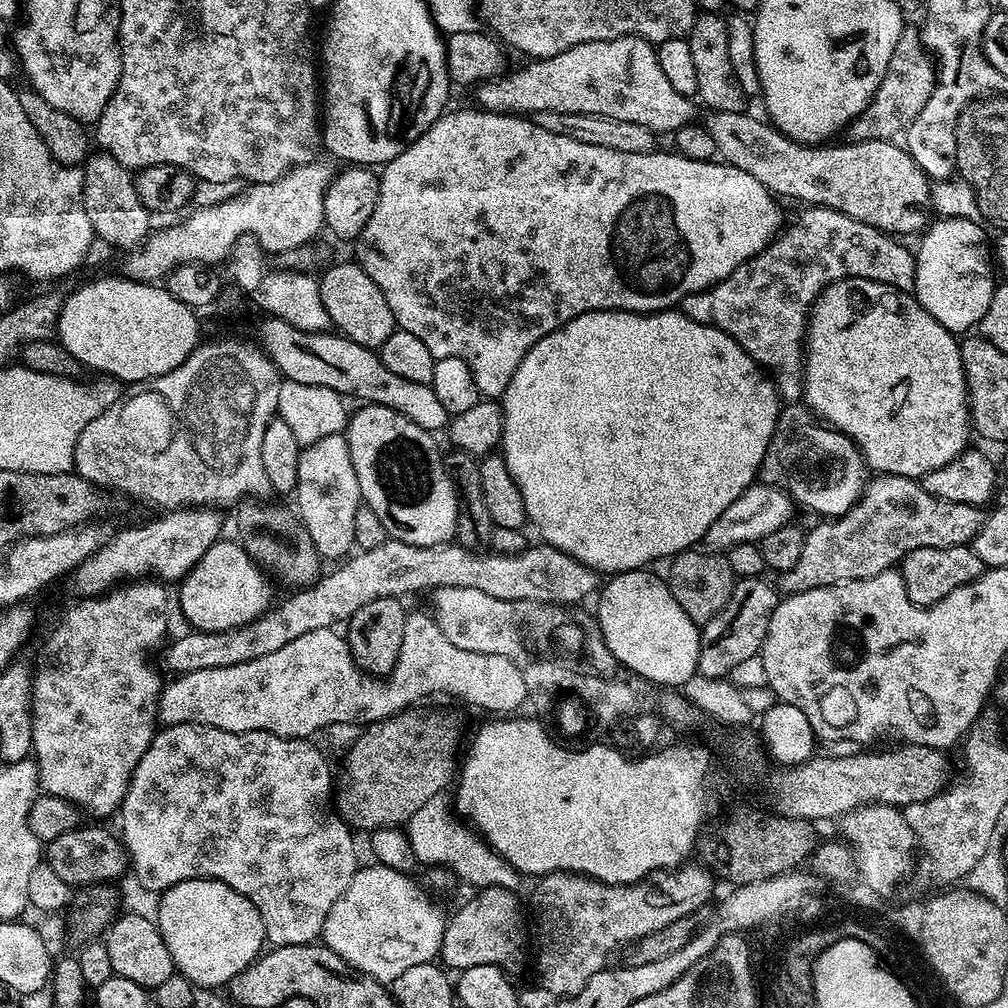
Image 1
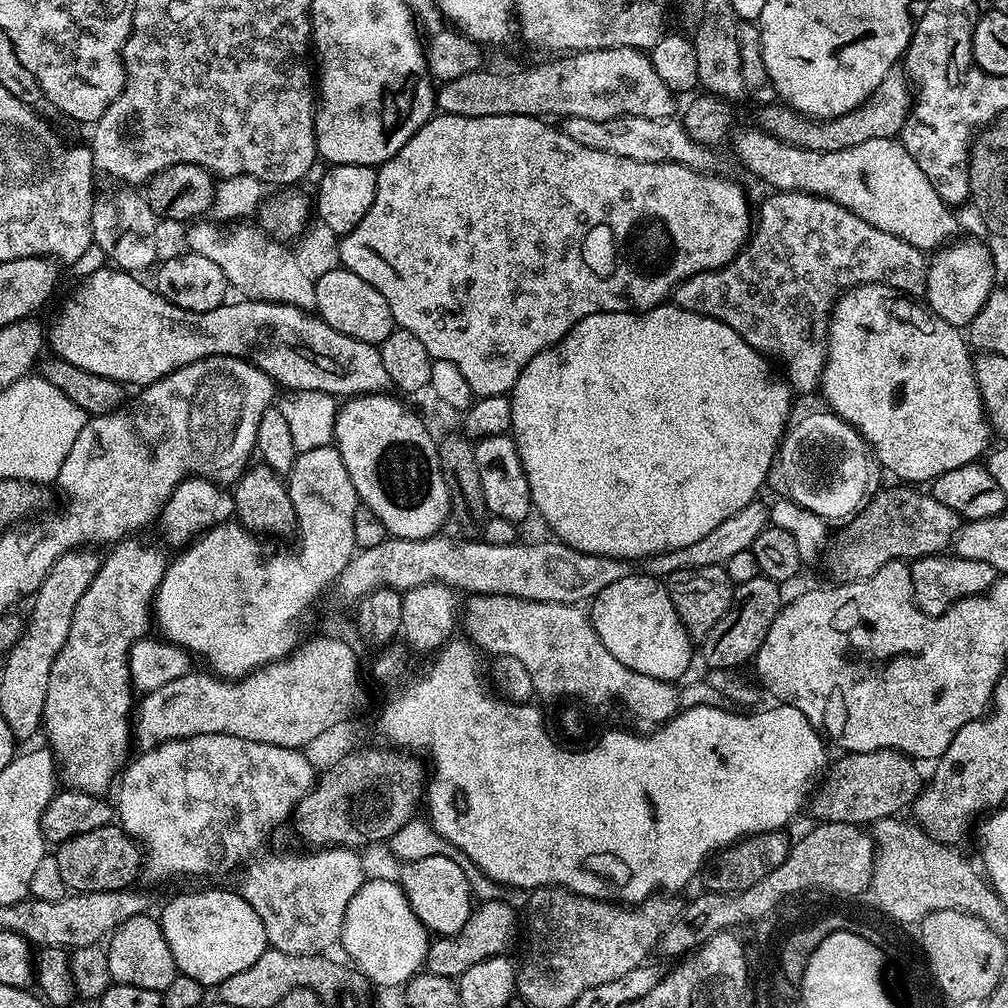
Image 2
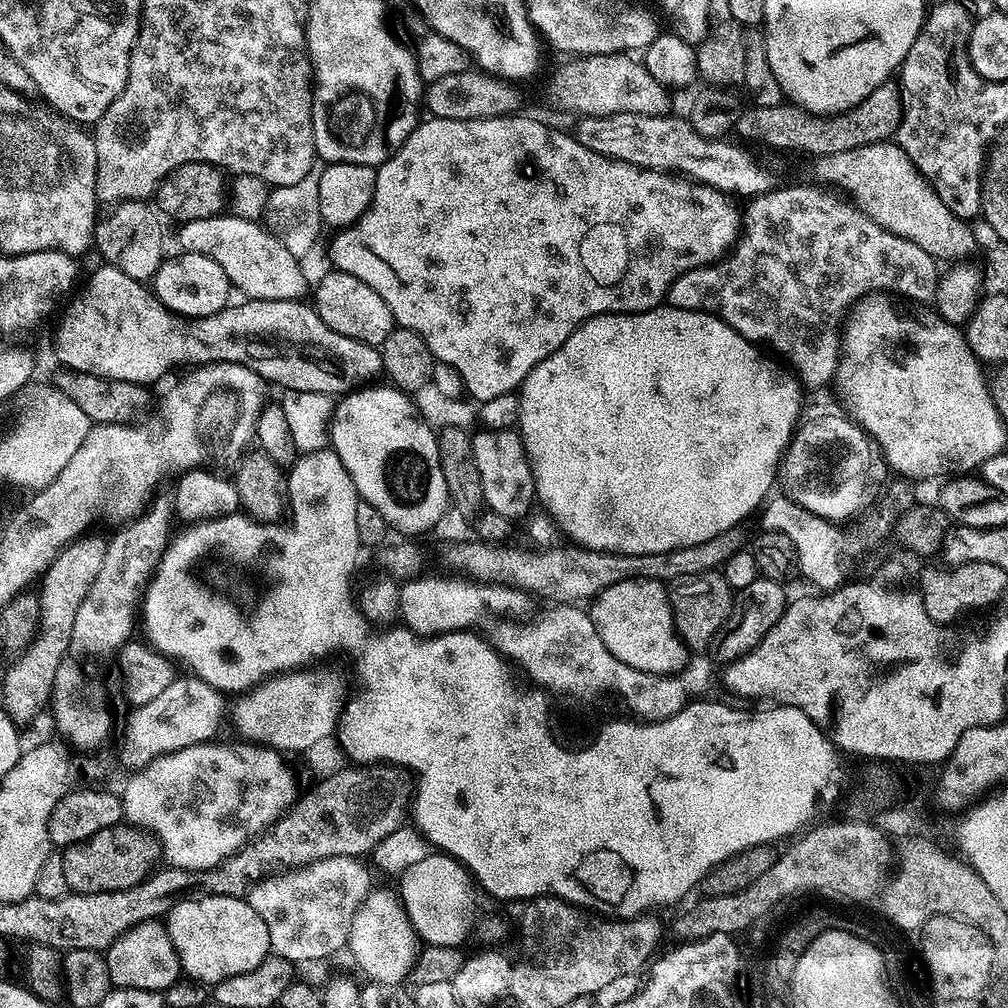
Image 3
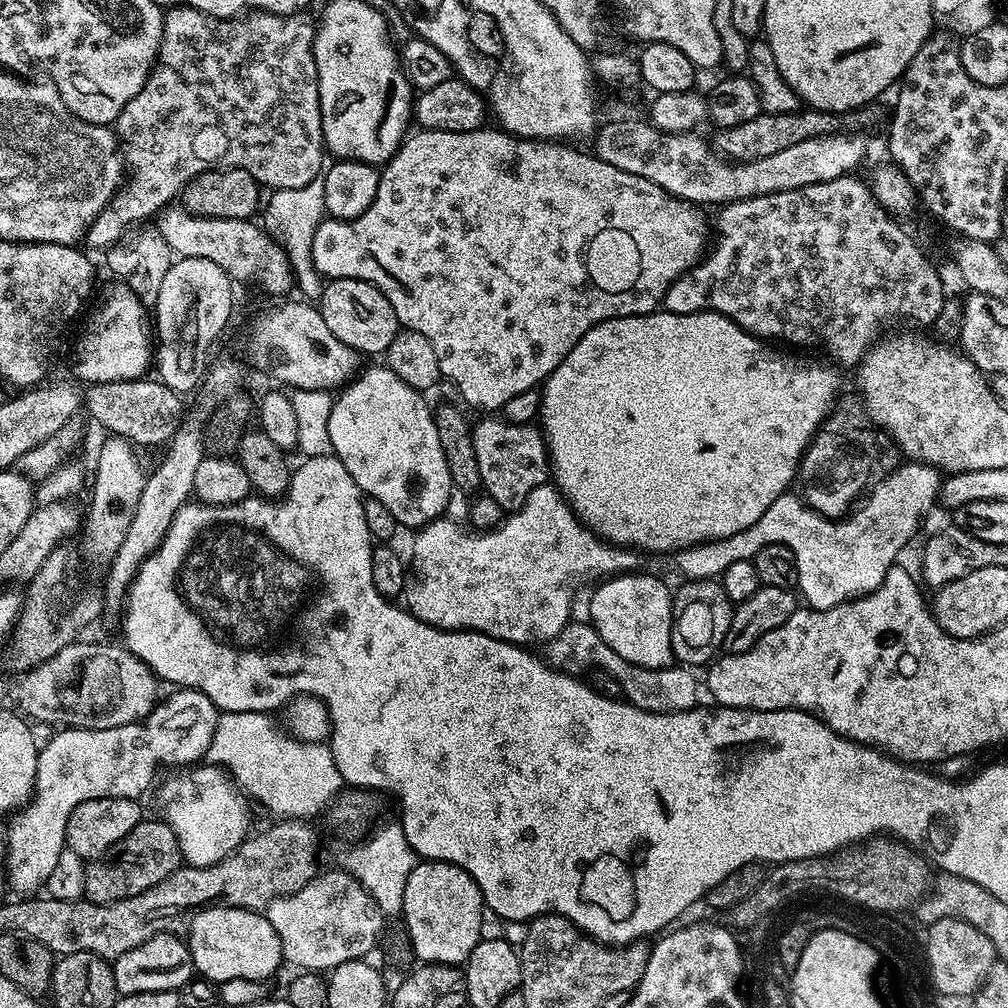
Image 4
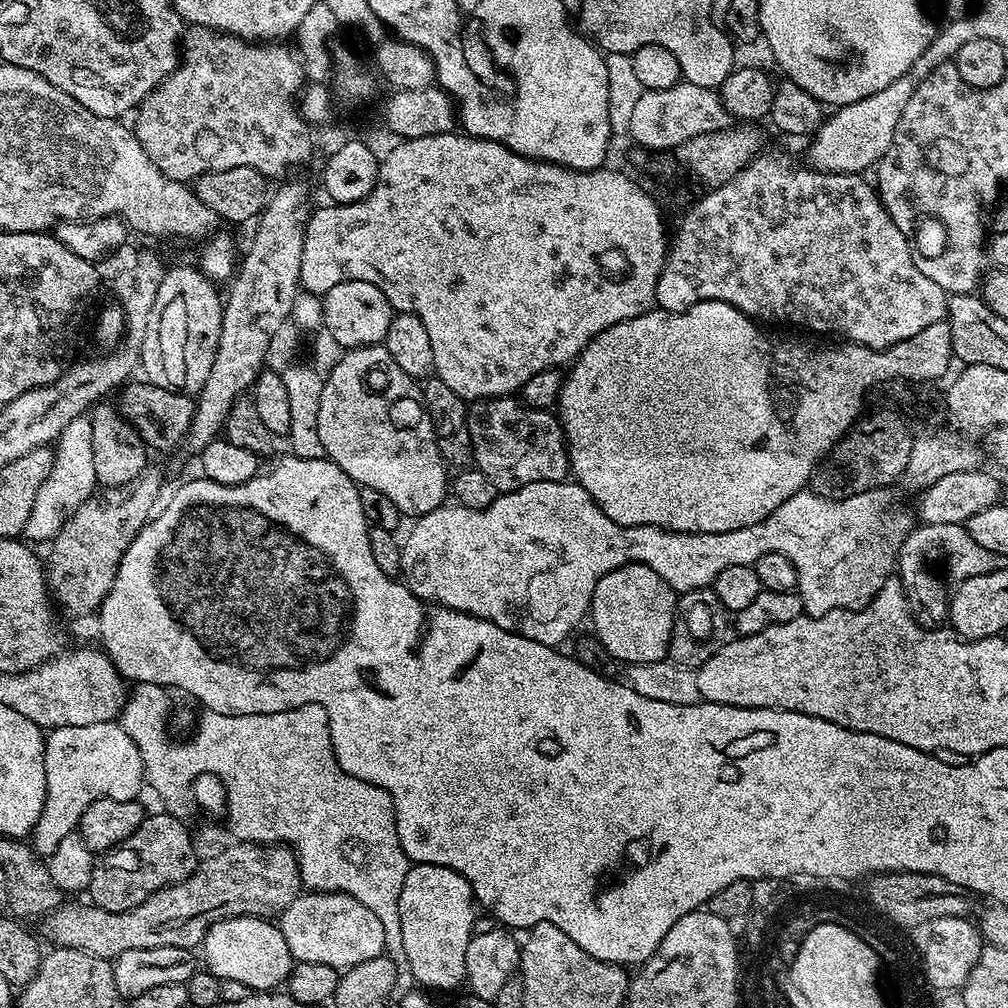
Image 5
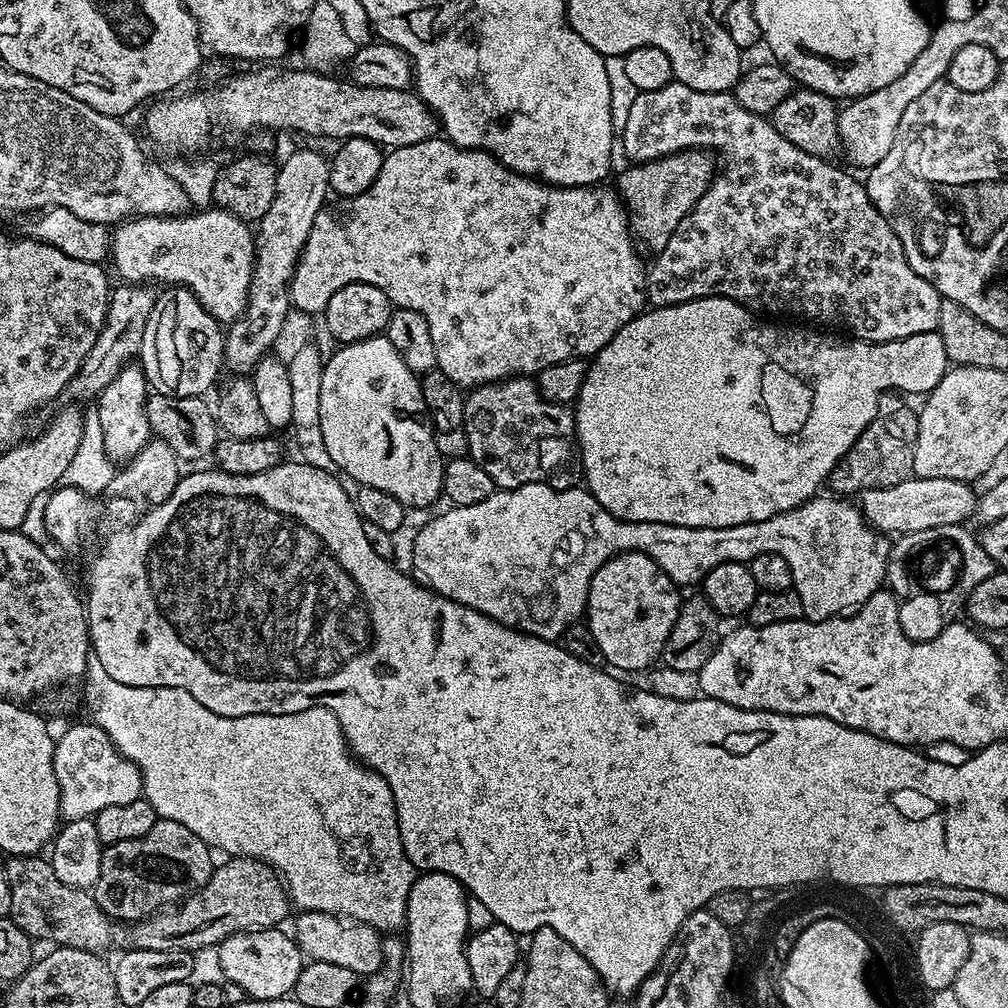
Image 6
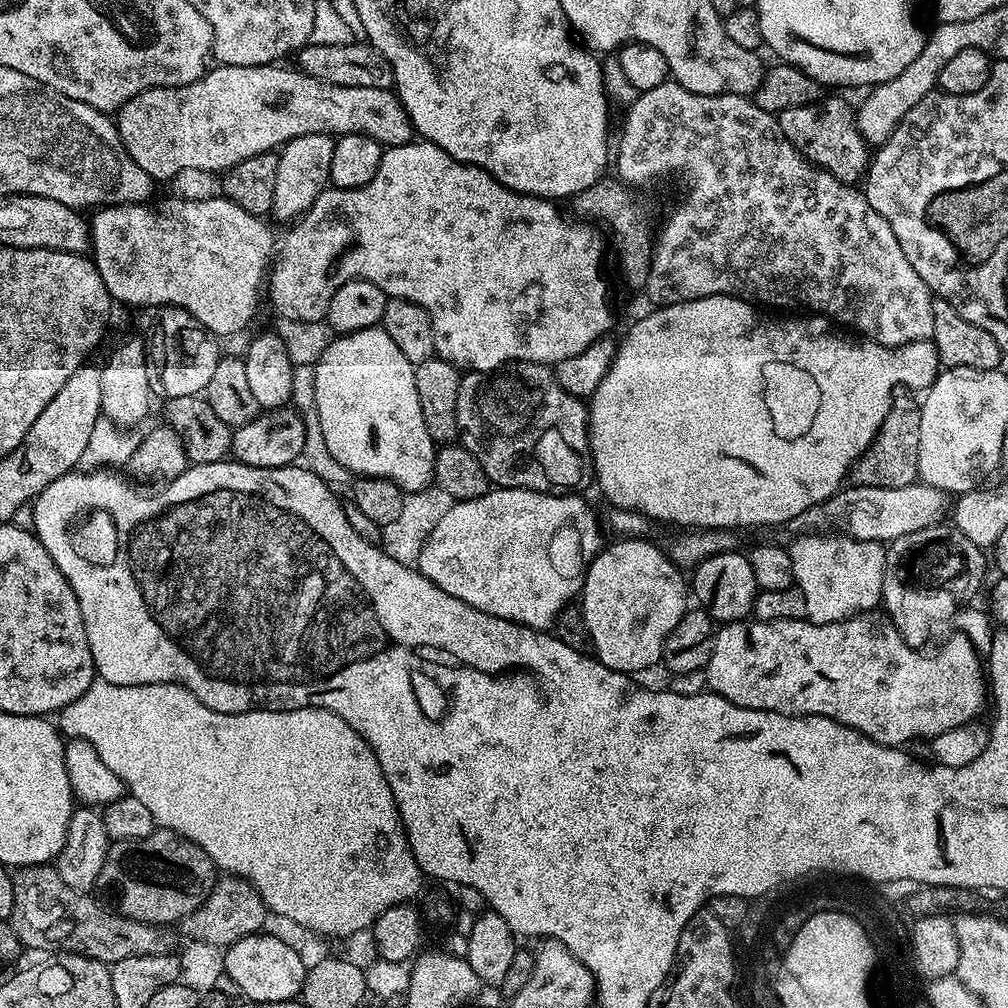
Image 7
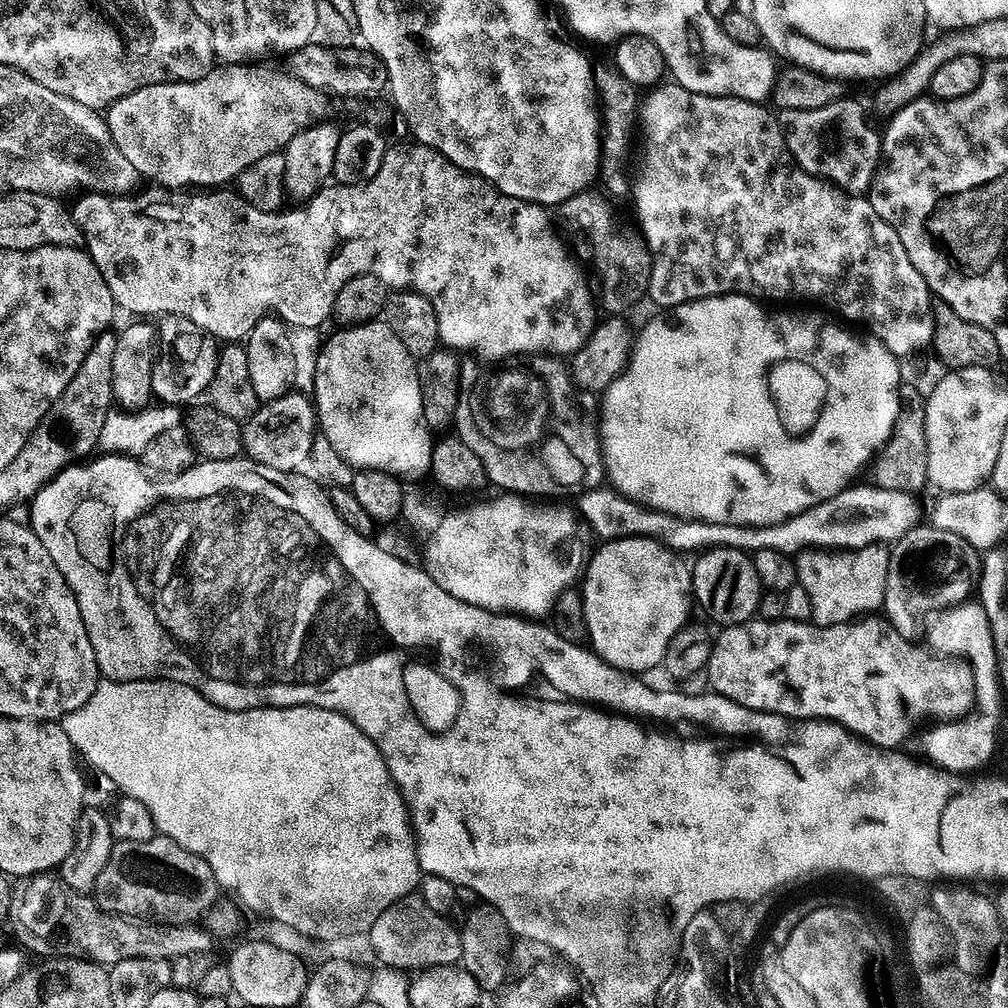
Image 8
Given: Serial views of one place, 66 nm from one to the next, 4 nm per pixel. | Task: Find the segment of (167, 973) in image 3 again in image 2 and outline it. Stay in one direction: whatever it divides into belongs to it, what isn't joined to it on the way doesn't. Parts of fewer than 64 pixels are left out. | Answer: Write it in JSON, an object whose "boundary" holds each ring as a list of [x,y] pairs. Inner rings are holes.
{"boundary":[[[141,914],[116,927],[106,944],[110,974],[113,981],[126,986],[146,986],[146,990],[163,992],[178,975],[174,954],[162,934],[162,926],[155,915]]]}

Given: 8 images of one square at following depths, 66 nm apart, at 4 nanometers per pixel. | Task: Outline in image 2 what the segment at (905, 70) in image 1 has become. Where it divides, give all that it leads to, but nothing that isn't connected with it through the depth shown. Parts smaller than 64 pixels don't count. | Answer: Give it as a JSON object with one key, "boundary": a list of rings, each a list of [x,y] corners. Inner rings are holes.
{"boundary":[[[901,67],[892,68],[870,95],[852,111],[834,119],[819,121],[813,117],[794,111],[788,105],[777,102],[763,105],[757,112],[757,125],[779,140],[799,148],[834,153],[858,146],[873,138],[895,139],[905,125],[912,105],[912,88],[907,73]]]}

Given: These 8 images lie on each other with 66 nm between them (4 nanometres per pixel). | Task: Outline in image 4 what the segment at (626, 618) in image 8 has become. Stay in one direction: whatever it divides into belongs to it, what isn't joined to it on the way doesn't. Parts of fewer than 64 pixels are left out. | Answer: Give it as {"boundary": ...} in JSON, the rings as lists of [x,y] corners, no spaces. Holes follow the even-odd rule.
{"boundary":[[[633,570],[613,575],[605,579],[596,588],[592,601],[588,604],[588,616],[596,633],[618,654],[618,658],[626,658],[626,662],[634,662],[647,668],[667,668],[673,663],[672,655],[672,597],[673,593],[656,576],[647,576],[644,570]]]}

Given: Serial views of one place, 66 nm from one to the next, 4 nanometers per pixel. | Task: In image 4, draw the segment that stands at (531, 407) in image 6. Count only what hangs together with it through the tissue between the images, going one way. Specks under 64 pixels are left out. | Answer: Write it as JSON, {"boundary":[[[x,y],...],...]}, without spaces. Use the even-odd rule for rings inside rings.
{"boundary":[[[488,414],[485,420],[475,421],[472,424],[472,441],[474,442],[474,458],[478,458],[478,474],[483,491],[498,506],[505,510],[521,508],[530,494],[538,486],[549,483],[550,461],[548,458],[548,445],[544,439],[543,431],[535,423],[515,424],[510,420],[501,418],[496,414]]]}

